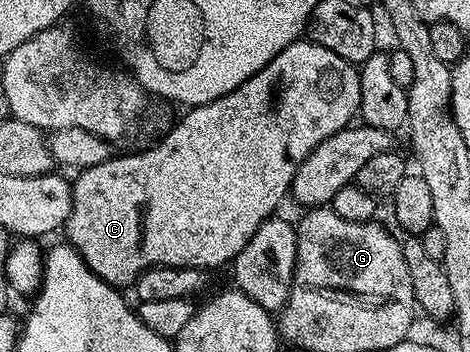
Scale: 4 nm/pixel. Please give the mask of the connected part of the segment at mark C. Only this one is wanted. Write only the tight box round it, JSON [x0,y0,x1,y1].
[64,40,360,288]

